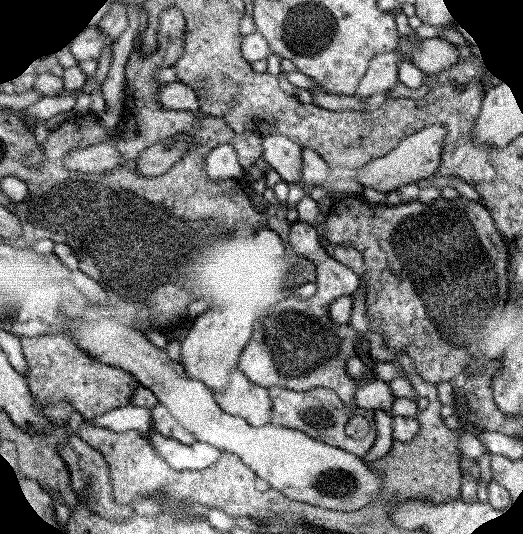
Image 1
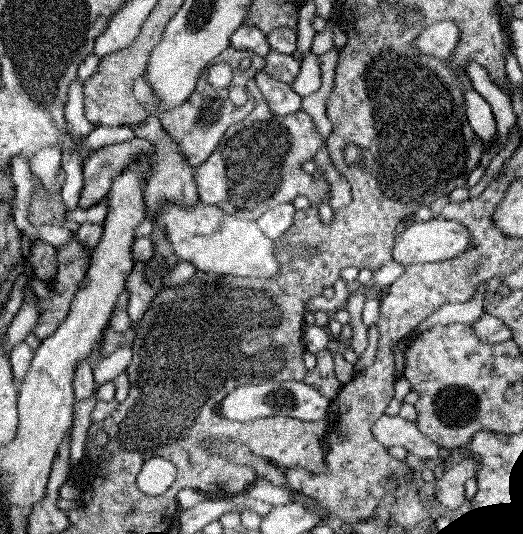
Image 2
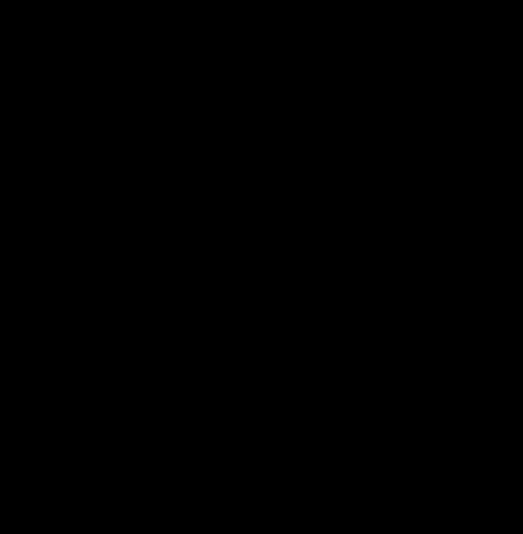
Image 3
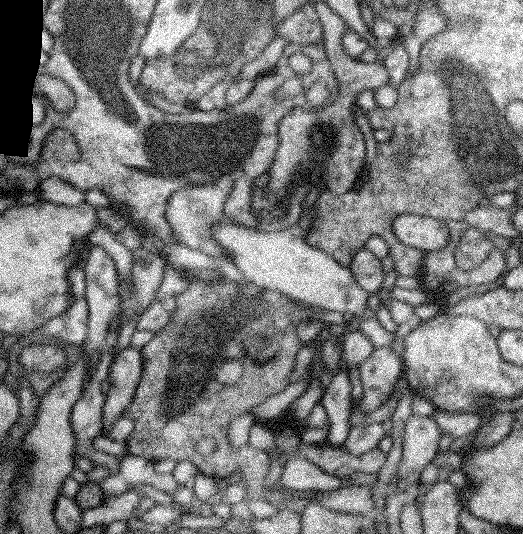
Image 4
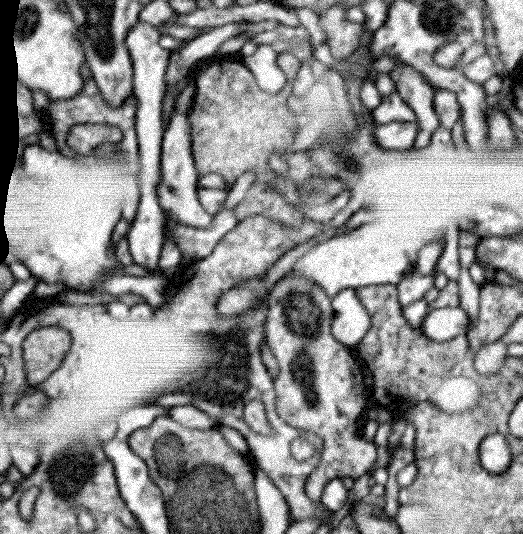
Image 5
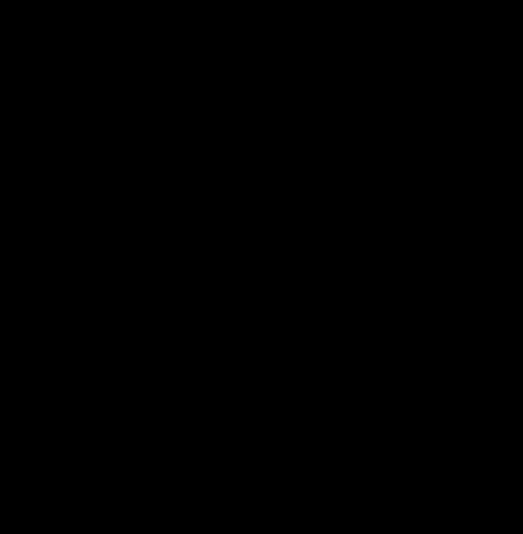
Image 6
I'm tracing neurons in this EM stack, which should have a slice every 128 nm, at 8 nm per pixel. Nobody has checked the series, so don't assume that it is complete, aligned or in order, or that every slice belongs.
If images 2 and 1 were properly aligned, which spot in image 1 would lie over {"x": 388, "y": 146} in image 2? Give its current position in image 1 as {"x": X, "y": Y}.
{"x": 419, "y": 275}

